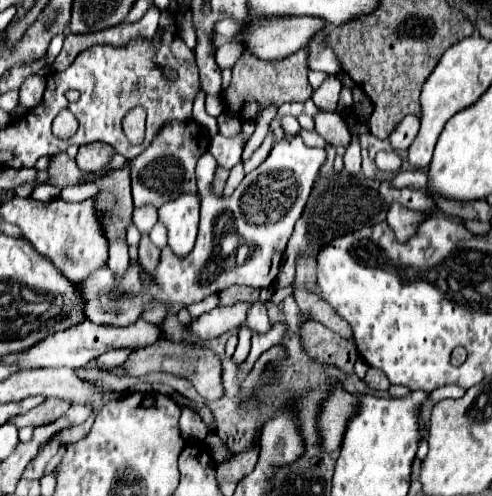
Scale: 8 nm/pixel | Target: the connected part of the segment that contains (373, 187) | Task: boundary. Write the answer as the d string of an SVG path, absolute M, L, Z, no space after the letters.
M348 172L332 174L328 178L318 178L314 182L312 194L306 202L306 208L304 208L300 220L296 222L292 240L288 242L288 248L284 252L282 266L280 266L280 272L276 278L278 288L288 288L294 282L298 254L318 254L318 250L326 242L330 242L338 236L344 236L348 232L354 232L360 226L372 226L374 222L386 220L386 210L392 202L400 202L402 206L424 212L424 214L438 212L432 198L428 198L426 192L422 192L422 190L408 190L408 188L398 190L386 180L370 180L364 176L352 176Z

